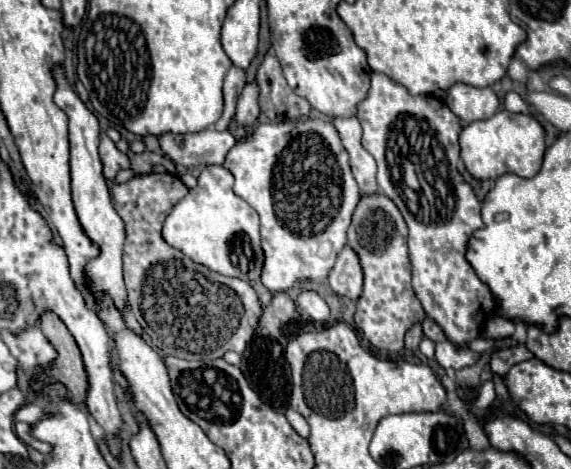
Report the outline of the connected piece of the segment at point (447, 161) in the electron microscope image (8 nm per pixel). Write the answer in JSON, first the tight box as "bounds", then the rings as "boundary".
{"bounds":[357,72,497,348],"boundary":[[[379,72],[371,74],[371,88],[367,98],[357,106],[357,118],[363,126],[363,148],[377,160],[379,190],[397,204],[409,226],[413,292],[419,298],[425,314],[445,332],[447,340],[457,348],[465,348],[465,344],[475,340],[481,326],[495,314],[497,302],[465,260],[467,240],[475,230],[479,230],[479,226],[483,226],[483,222],[481,202],[459,172],[459,118],[455,118],[445,102],[437,100],[435,96],[411,96],[403,86]]]}

